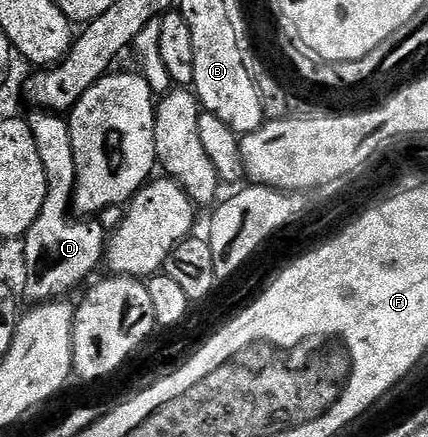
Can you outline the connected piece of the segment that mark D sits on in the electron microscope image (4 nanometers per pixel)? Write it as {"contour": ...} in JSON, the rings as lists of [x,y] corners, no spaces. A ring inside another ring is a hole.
{"contour":[[[52,112],[33,113],[37,114],[28,115],[27,121],[31,136],[35,136],[35,148],[39,148],[43,172],[47,172],[47,196],[43,208],[39,208],[39,216],[35,216],[35,224],[31,224],[23,239],[27,264],[27,284],[23,294],[30,298],[30,303],[40,304],[69,296],[97,265],[102,265],[107,249],[107,231],[97,220],[69,218],[77,169],[68,121]]]}

